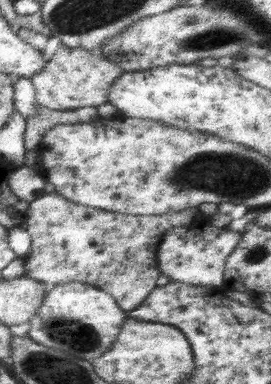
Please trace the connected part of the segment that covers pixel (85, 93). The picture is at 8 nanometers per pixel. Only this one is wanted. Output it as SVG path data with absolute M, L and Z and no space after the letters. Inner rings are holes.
M61 46L50 57L46 65L29 77L35 87L37 103L48 109L64 111L81 107L96 107L107 102L107 93L113 81L126 71L117 67L113 61L104 58L102 53L95 53L84 48Z

